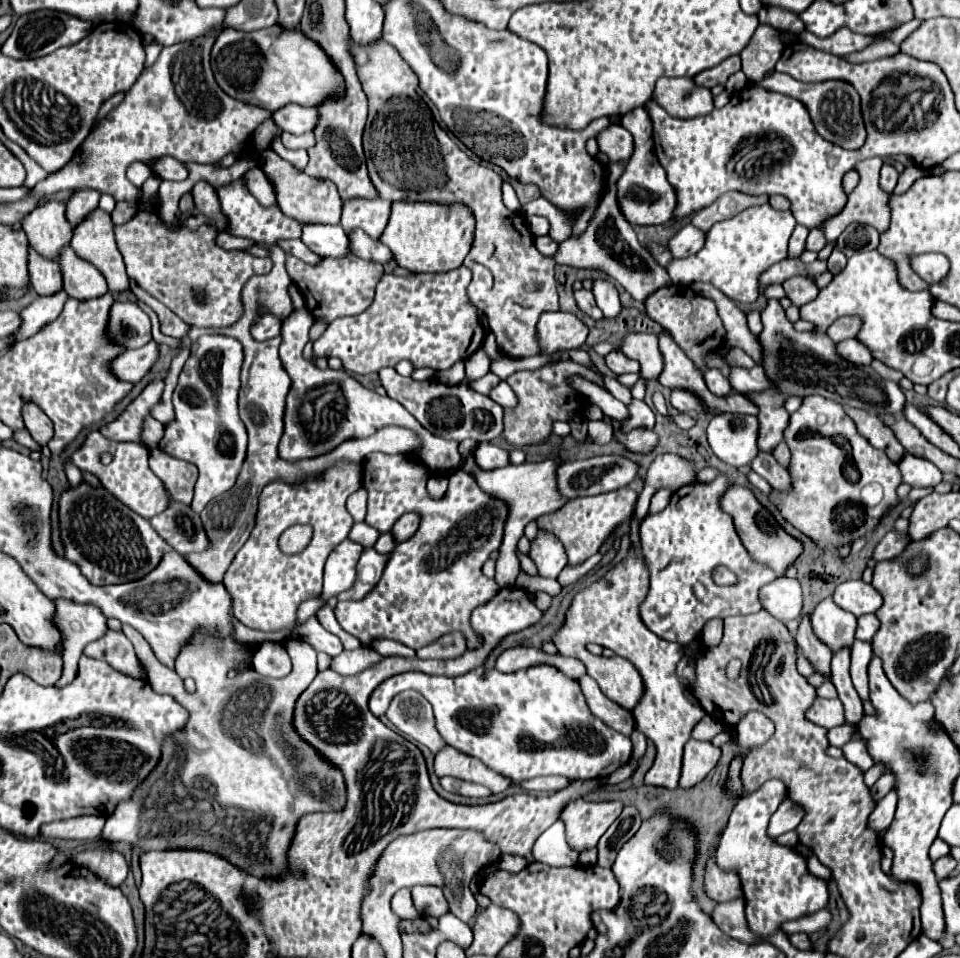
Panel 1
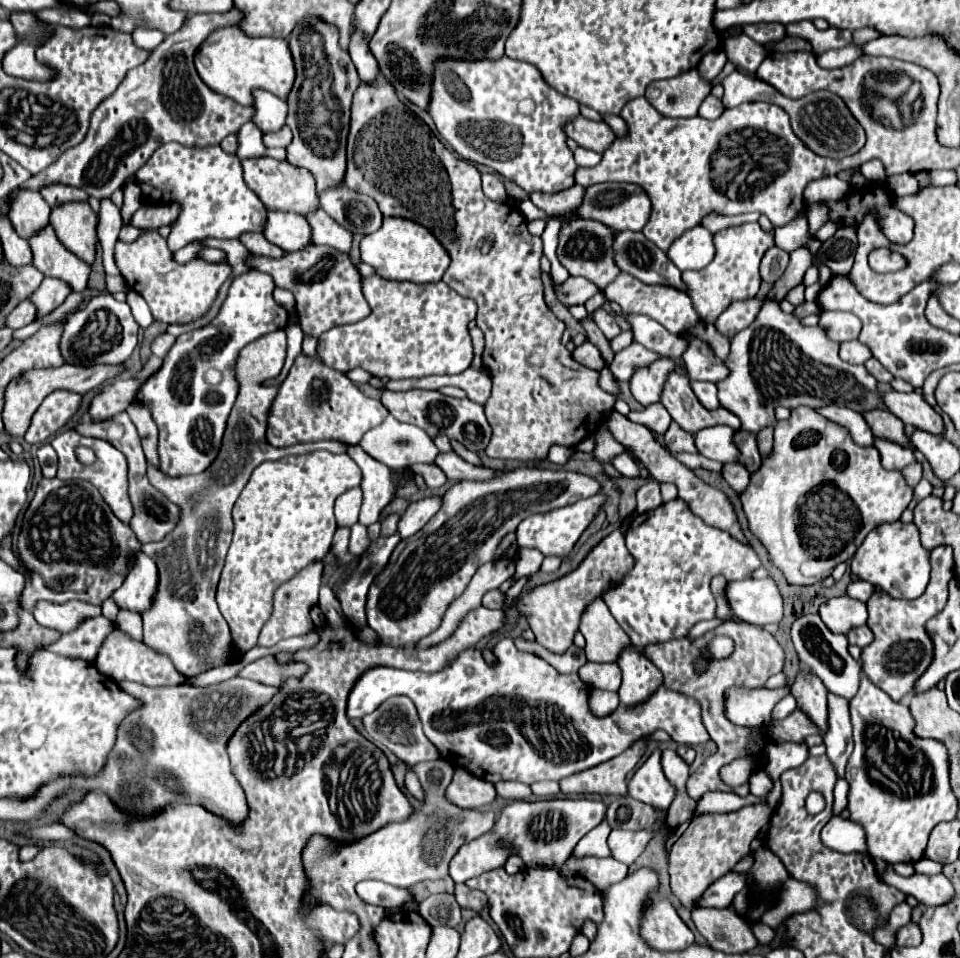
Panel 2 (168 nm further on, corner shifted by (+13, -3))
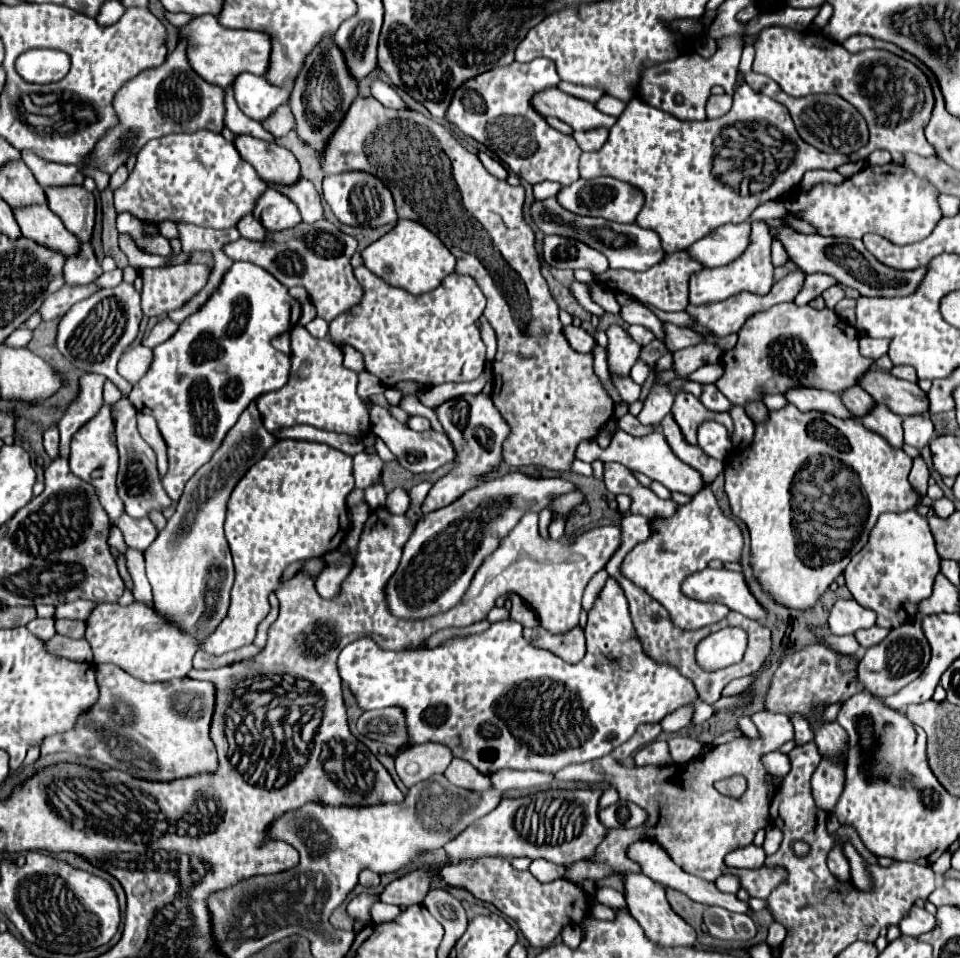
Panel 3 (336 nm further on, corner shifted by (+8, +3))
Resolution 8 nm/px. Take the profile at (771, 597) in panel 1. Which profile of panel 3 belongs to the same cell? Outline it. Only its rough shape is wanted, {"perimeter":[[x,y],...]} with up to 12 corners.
{"perimeter":[[727,569],[687,577],[693,599],[725,603],[755,621],[767,617],[743,573]]}

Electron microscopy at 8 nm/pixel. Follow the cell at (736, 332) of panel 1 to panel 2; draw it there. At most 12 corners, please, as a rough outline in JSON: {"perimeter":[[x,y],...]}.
{"perimeter":[[614,231],[614,263],[684,291],[680,269],[644,233]]}

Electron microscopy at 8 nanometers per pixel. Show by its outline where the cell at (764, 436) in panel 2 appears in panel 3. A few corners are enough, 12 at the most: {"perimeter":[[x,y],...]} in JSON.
{"perimeter":[[751,403],[745,411],[755,423],[769,419],[765,403]]}

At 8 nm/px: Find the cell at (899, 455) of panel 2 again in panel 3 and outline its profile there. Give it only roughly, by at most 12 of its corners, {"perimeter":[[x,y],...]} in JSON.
{"perimeter":[[883,405],[861,419],[867,429],[901,449],[903,417]]}

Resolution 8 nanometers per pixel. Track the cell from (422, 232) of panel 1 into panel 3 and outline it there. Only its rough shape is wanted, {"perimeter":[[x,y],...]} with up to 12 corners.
{"perimeter":[[417,221],[361,251],[365,267],[421,295],[455,269],[441,239]]}

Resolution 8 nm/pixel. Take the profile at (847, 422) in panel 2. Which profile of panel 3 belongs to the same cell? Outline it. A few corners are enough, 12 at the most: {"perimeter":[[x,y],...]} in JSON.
{"perimeter":[[813,387],[785,393],[801,411],[821,411],[839,419],[857,419],[841,397]]}

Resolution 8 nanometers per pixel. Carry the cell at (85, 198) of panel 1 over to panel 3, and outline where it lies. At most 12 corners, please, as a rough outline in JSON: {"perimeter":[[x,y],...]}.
{"perimeter":[[21,153],[41,187],[83,185],[77,165]]}

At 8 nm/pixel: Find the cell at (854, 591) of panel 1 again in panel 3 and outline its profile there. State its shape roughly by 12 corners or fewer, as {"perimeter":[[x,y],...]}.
{"perimeter":[[837,599],[827,625],[833,635],[873,627],[875,615],[855,599]]}

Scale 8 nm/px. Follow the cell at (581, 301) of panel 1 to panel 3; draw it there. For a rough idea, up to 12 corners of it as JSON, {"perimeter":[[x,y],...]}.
{"perimeter":[[609,373],[623,401],[635,403],[641,387],[631,377]]}

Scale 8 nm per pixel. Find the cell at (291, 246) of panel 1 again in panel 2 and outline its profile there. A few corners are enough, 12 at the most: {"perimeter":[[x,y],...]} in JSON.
{"perimeter":[[242,233],[240,241],[254,255],[282,257],[284,251],[262,237]]}

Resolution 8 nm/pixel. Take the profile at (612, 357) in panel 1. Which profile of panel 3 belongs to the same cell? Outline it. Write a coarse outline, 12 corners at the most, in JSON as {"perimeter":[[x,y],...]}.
{"perimeter":[[565,327],[577,353],[593,353],[595,339],[581,327]]}

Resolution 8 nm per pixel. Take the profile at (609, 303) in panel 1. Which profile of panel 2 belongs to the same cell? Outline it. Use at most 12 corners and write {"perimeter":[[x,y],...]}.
{"perimeter":[[602,307],[594,311],[594,323],[608,341],[620,335],[614,317]]}

